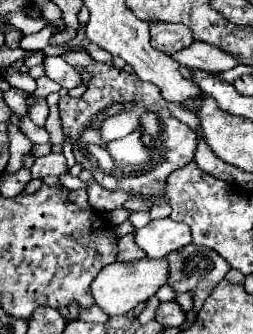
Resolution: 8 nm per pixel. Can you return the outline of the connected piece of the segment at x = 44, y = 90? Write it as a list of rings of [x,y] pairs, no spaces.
[[[40,77],[36,83],[38,83],[38,87],[34,91],[36,97],[48,97],[52,91],[60,91],[60,85],[54,83],[54,81],[50,81],[48,77]]]

